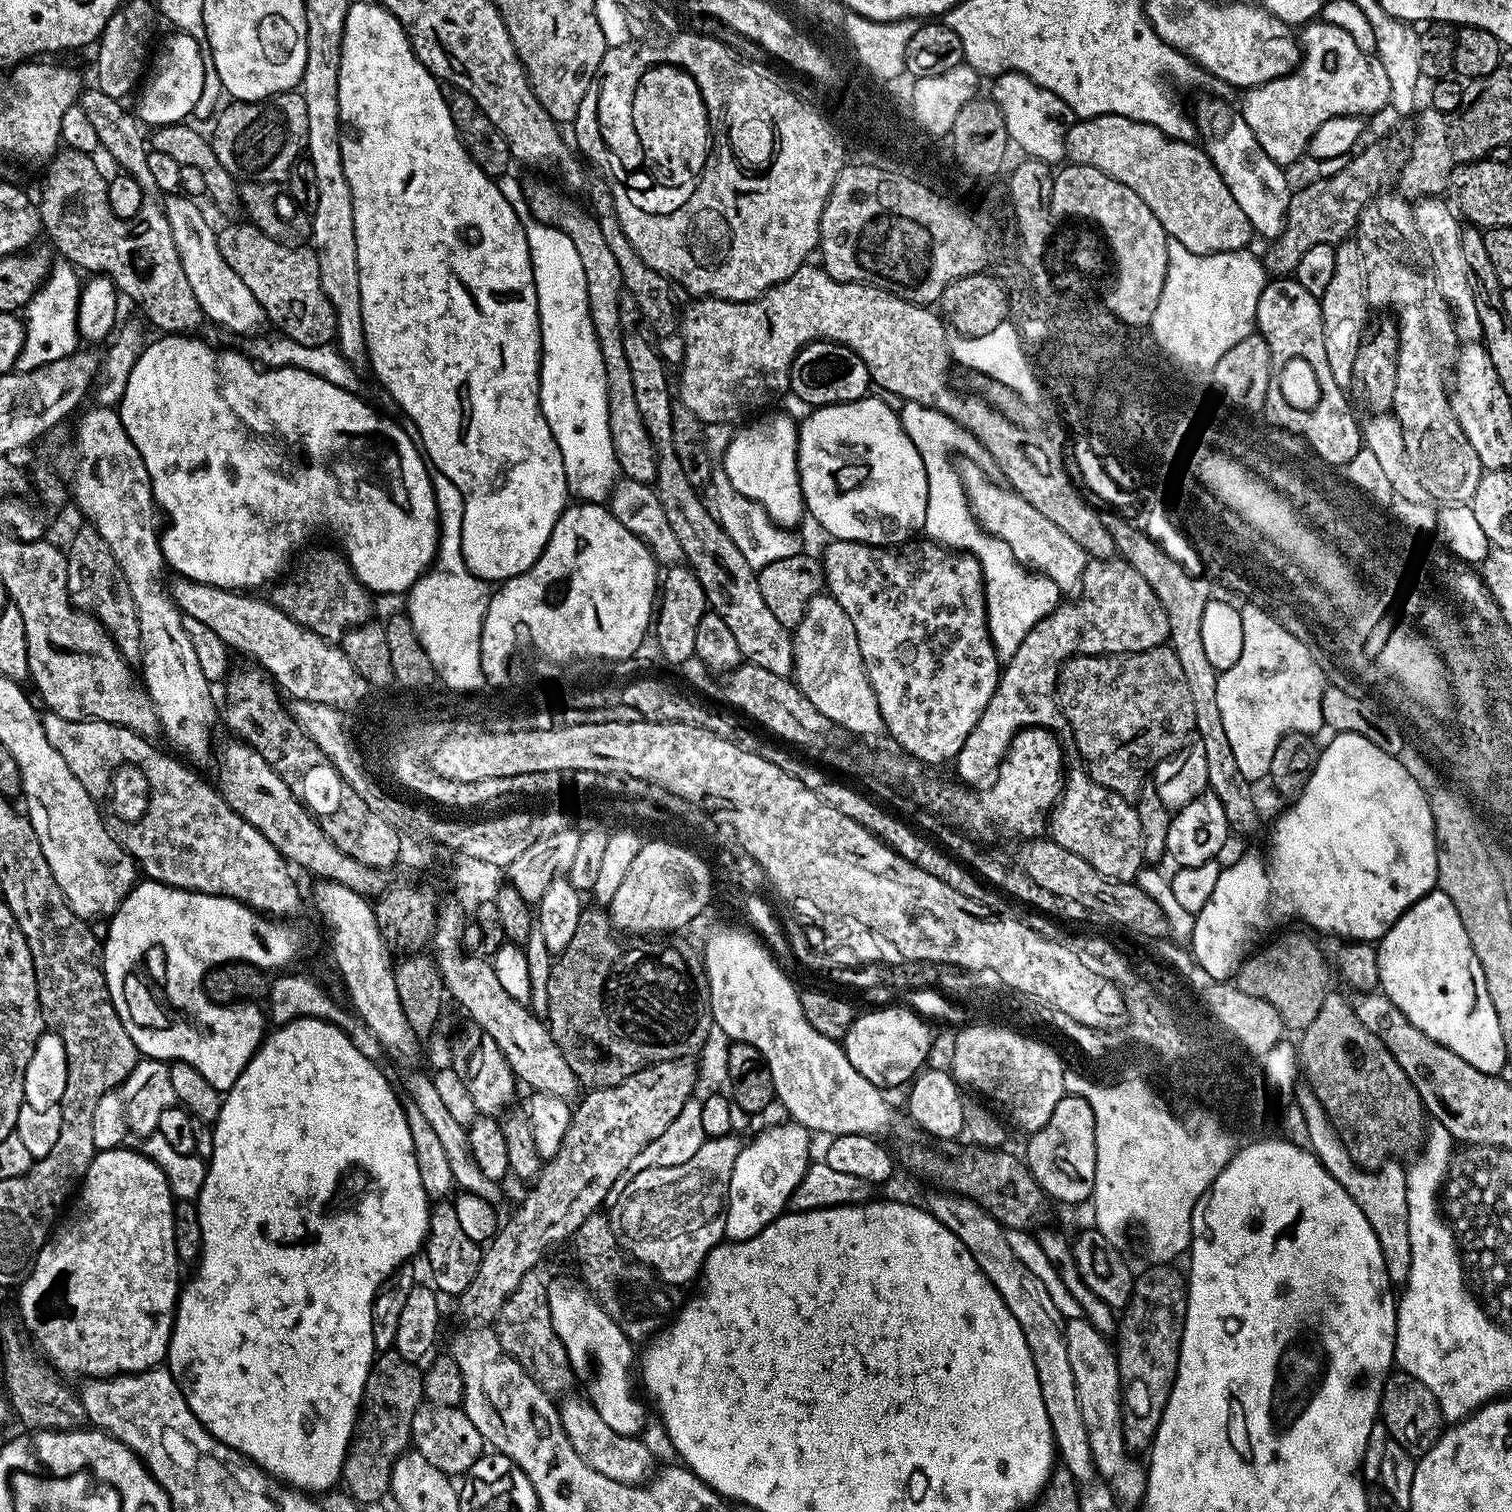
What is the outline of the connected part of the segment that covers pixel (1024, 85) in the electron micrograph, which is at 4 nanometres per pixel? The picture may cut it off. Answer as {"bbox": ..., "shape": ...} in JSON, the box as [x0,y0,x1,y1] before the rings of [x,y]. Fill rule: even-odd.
{"bbox":[990,72,1072,166],"shape":[[[1005,72],[993,84],[990,94],[1006,118],[1011,143],[1015,147],[1017,145],[1031,159],[1044,161],[1049,166],[1059,165],[1067,155],[1064,136],[1072,118],[1069,107],[1052,91],[1037,86],[1019,72]]]}

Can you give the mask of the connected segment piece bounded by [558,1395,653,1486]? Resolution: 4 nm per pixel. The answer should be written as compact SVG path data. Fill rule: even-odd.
M571 1396L564 1398L569 1400L561 1399L558 1404L560 1421L566 1430L566 1438L570 1438L570 1446L574 1446L574 1450L578 1450L581 1458L598 1470L598 1474L606 1474L606 1478L614 1482L643 1485L653 1471L651 1450L636 1436L623 1436L610 1430L588 1398Z

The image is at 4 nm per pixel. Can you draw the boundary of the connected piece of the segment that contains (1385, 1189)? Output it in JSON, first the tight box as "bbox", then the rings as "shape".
{"bbox":[1310,1134,1410,1286],"shape":[[[1335,1134],[1327,1135],[1314,1137],[1312,1144],[1310,1143],[1311,1151],[1320,1165],[1336,1179],[1338,1186],[1342,1186],[1342,1190],[1346,1190],[1346,1194],[1350,1194],[1350,1198],[1358,1202],[1362,1214],[1366,1214],[1366,1222],[1370,1222],[1370,1230],[1374,1230],[1378,1246],[1382,1246],[1382,1258],[1386,1262],[1389,1280],[1396,1286],[1407,1284],[1410,1274],[1410,1218],[1406,1210],[1408,1174],[1405,1165],[1389,1162],[1375,1170],[1358,1168],[1340,1137]]]}

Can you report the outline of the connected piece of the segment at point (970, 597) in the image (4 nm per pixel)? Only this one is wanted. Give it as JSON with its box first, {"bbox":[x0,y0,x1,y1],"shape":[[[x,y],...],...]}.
{"bbox":[822,538,1002,765],"shape":[[[835,538],[829,539],[827,542],[829,544],[825,546],[824,556],[822,555],[824,582],[830,595],[853,619],[855,633],[858,634],[862,662],[865,664],[866,678],[869,679],[873,694],[877,699],[887,735],[892,735],[904,747],[901,749],[921,765],[944,764],[947,760],[948,763],[955,761],[958,750],[962,750],[962,742],[966,742],[966,734],[970,734],[970,730],[974,730],[978,718],[982,718],[982,710],[986,710],[986,702],[990,702],[1002,671],[1001,657],[996,655],[992,636],[988,632],[988,611],[984,601],[984,575],[980,569],[980,563],[967,552],[945,548],[935,540],[927,538],[913,538],[895,546],[863,544],[857,540]]]}

